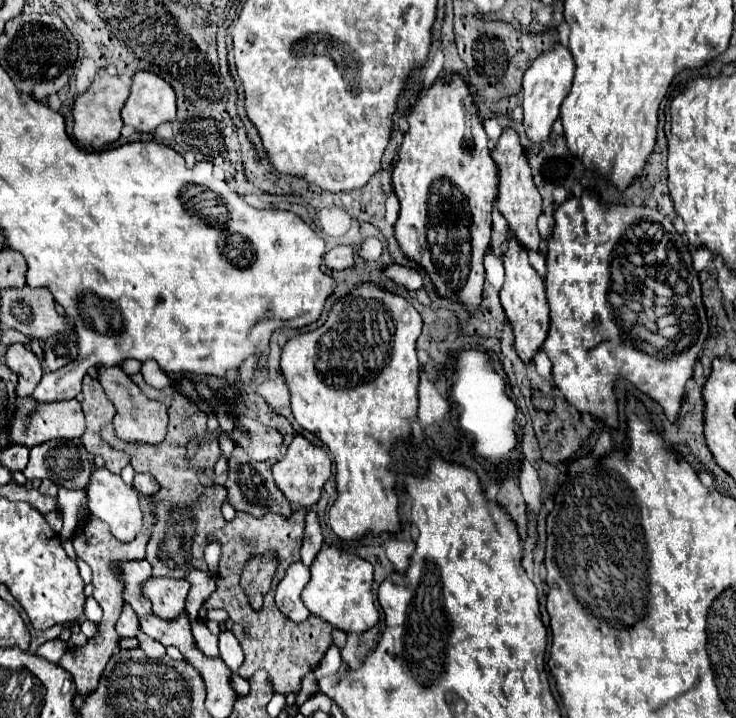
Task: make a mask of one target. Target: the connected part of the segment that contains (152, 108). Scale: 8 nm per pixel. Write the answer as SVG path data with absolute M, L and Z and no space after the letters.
M137 71L121 119L139 133L153 133L161 123L175 121L175 93L171 85L155 73Z

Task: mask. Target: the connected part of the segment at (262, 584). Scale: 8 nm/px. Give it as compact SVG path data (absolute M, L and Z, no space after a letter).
M269 552L255 557L249 561L249 565L244 566L240 585L255 609L261 609L278 564L277 556Z

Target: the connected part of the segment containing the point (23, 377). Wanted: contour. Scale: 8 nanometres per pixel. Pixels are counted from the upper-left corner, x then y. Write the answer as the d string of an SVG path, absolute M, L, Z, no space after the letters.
M15 343L7 349L5 363L19 377L17 395L19 397L29 397L33 393L33 389L39 385L41 377L43 377L43 369L41 369L41 363L39 363L37 355L31 351L29 345Z

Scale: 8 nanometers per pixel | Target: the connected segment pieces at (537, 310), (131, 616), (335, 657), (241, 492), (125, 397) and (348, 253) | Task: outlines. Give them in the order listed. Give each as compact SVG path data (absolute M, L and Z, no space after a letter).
M513 237L509 239L509 251L503 255L503 265L505 265L505 283L501 289L501 305L515 333L515 351L521 357L521 361L527 363L533 361L535 353L543 347L549 333L549 309L547 309L545 285L543 279L529 265L527 251Z
M129 605L123 607L123 613L117 621L117 633L121 637L135 637L139 628L139 619L137 613L133 613L133 609Z
M329 649L329 653L325 655L325 659L319 663L319 667L314 670L315 677L319 680L325 675L331 675L331 673L337 673L339 667L343 665L341 661L341 651L339 649Z
M237 449L231 453L229 457L229 477L227 477L227 493L229 493L229 501L233 501L233 507L237 511L245 511L253 517L261 517L265 513L281 513L281 515L289 515L291 513L291 505L285 499L285 495L279 491L279 487L273 481L271 475L271 463L263 461L251 461L249 455L245 455L245 451Z
M97 365L97 373L99 373L99 383L105 389L105 395L109 397L109 401L117 409L117 415L113 419L117 437L123 439L123 441L161 443L165 439L165 435L167 435L167 409L165 409L165 405L159 403L159 401L147 399L143 395L143 391L117 365L113 365L113 367Z
M333 247L331 251L327 251L325 255L325 263L329 269L335 269L335 271L341 271L349 265L353 265L353 249L351 247Z

